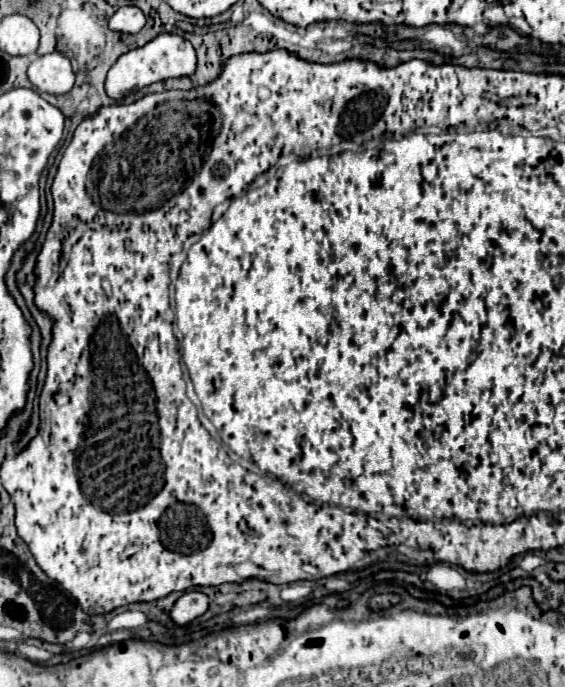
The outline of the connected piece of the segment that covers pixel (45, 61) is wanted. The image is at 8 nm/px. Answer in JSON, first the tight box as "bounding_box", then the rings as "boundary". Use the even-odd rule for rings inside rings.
{"bounding_box":[27,52,75,94],"boundary":[[[51,52],[33,58],[27,76],[39,92],[47,94],[67,94],[75,84],[75,74],[65,52]]]}

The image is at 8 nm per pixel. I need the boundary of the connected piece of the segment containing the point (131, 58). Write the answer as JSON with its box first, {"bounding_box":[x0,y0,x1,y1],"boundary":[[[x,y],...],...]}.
{"bounding_box":[105,32,197,100],"boundary":[[[161,32],[159,36],[149,40],[145,46],[133,48],[119,56],[119,60],[111,66],[111,70],[107,74],[105,90],[111,98],[117,100],[117,98],[125,96],[127,92],[141,90],[157,80],[167,80],[173,76],[191,76],[195,64],[197,64],[195,50],[187,38],[183,38],[179,34],[171,34],[171,32]]]}

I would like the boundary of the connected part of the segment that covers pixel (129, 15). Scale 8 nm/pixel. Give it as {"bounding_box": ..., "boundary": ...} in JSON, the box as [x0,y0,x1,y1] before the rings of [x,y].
{"bounding_box":[109,6,145,34],"boundary":[[[121,6],[111,18],[109,28],[115,32],[127,32],[135,34],[145,26],[145,14],[137,6]]]}

